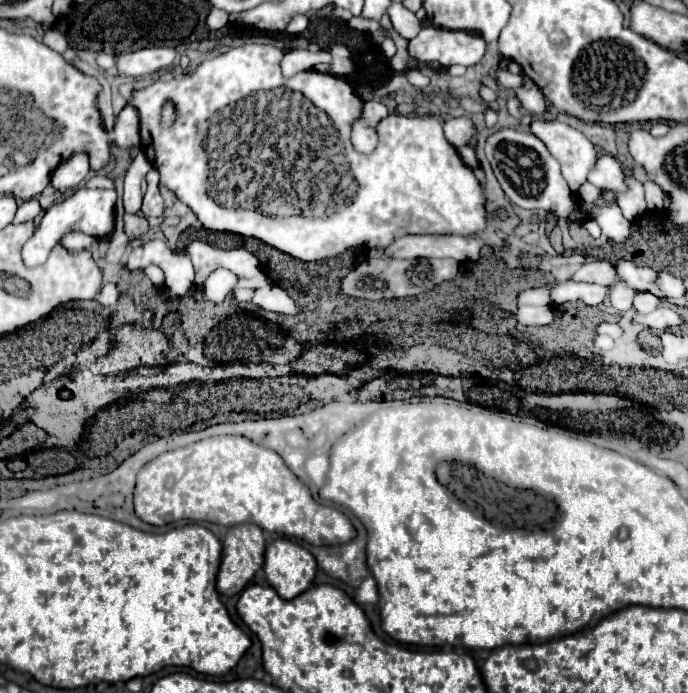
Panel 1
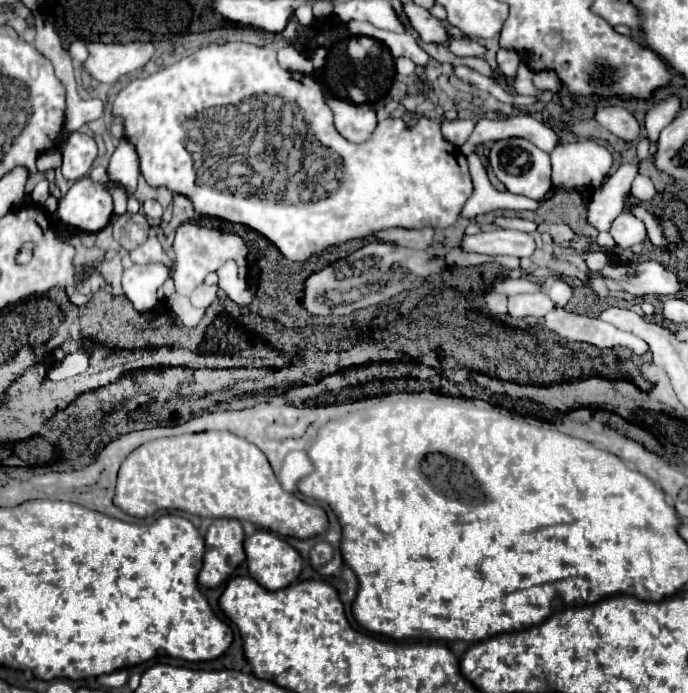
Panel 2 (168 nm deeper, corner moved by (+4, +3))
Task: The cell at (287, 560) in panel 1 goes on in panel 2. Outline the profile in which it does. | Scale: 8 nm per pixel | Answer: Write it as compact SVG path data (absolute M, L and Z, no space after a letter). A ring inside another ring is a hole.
M255 531L245 539L243 547L249 575L269 591L285 589L301 573L301 555L271 531Z

